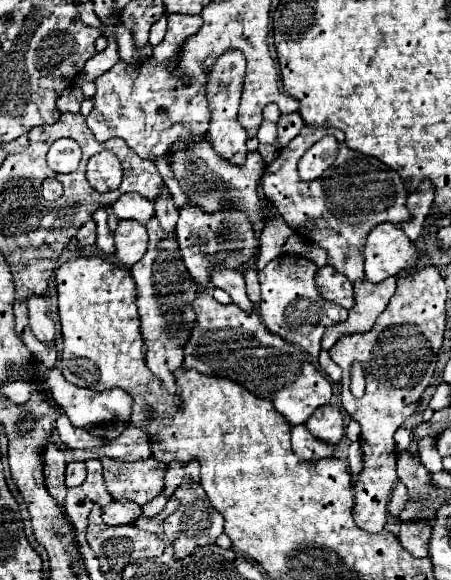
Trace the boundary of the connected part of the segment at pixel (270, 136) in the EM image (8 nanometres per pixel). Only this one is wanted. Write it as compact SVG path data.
M262 121L258 129L258 139L260 143L274 143L277 139L277 124L272 121Z

